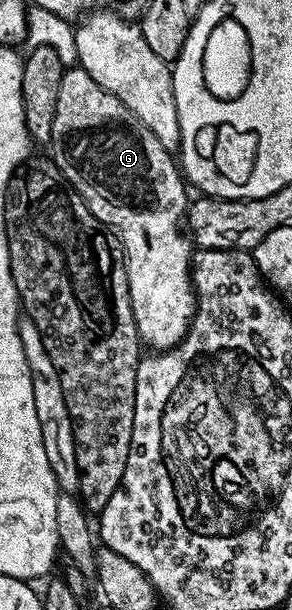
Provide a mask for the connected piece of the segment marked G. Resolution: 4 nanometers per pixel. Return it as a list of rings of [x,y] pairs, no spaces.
[[[79,65],[69,66],[62,77],[50,150],[51,158],[68,178],[69,185],[84,198],[90,213],[109,227],[124,246],[130,305],[134,309],[141,344],[148,346],[149,343],[152,346],[149,348],[157,352],[177,347],[196,314],[196,293],[190,270],[194,247],[182,230],[182,220],[190,204],[189,188],[173,152],[166,150],[162,141],[158,141],[158,137],[154,137],[154,133],[150,133],[150,129],[130,113],[114,93],[102,89],[102,85]]]

